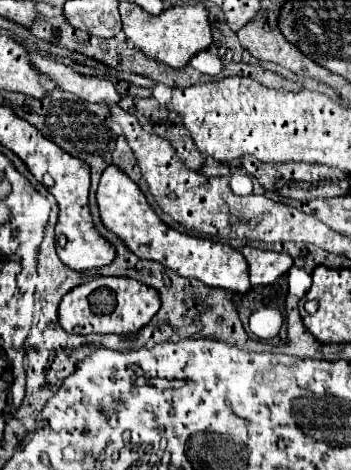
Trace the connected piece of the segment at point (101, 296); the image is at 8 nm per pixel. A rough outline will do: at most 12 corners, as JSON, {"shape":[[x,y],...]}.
{"shape":[[94,278],[60,302],[70,334],[132,334],[160,310],[152,286]]}

